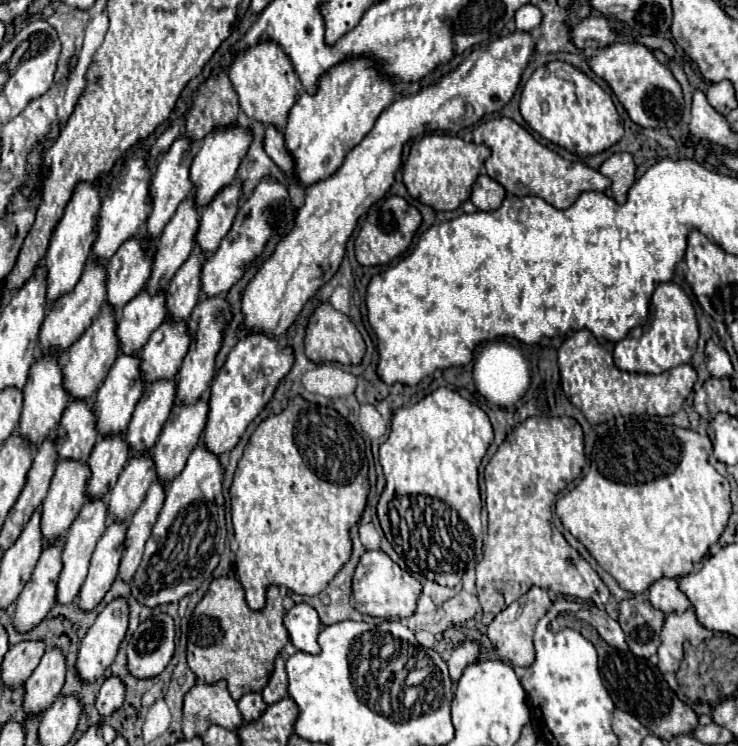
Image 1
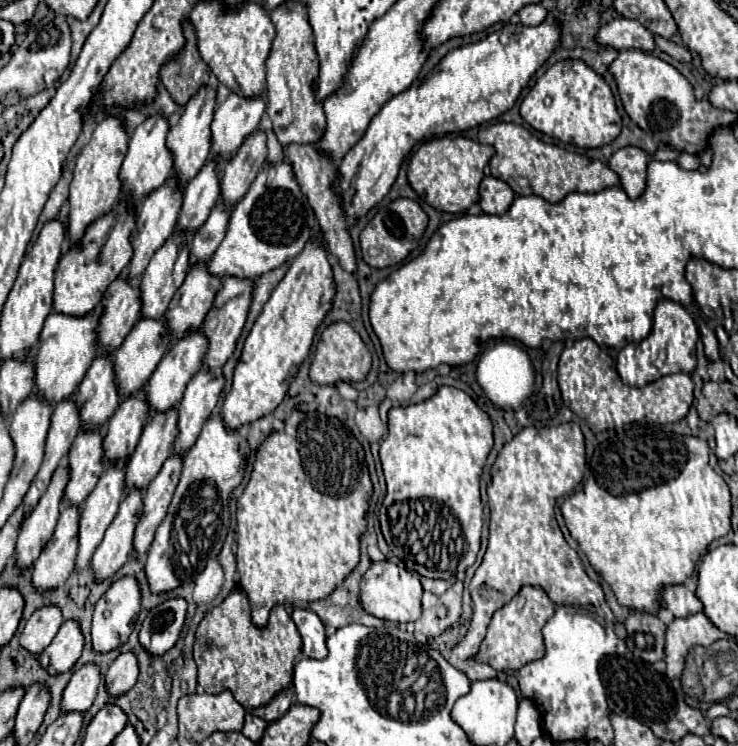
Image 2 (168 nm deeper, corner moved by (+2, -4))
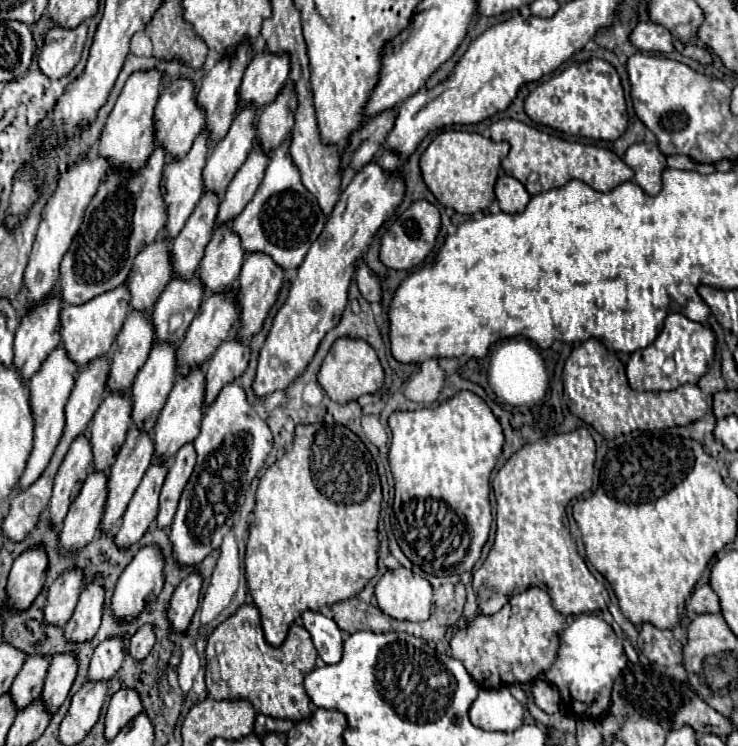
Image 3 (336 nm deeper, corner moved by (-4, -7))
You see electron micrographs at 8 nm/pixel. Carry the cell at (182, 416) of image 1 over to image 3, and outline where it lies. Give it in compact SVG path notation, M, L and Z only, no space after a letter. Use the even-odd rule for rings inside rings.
M226 339L212 359L204 365L204 377L206 377L206 395L204 405L212 405L222 391L224 385L236 381L244 369L248 367L250 359L250 347L244 343L238 343L236 339Z

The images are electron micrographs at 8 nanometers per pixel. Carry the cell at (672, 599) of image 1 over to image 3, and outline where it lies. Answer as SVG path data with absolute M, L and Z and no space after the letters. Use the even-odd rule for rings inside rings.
M702 585L702 587L694 589L694 593L688 597L686 609L702 615L702 613L718 613L720 605L718 605L718 597L710 589L710 585Z

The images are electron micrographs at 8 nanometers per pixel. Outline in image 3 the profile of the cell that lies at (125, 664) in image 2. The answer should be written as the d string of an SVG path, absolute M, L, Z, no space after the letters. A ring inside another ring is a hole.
M144 625L144 627L138 629L136 635L130 639L130 643L128 643L128 655L134 657L138 663L144 661L144 659L150 655L150 651L152 651L152 647L154 647L154 641L156 641L156 639L154 639L152 627Z

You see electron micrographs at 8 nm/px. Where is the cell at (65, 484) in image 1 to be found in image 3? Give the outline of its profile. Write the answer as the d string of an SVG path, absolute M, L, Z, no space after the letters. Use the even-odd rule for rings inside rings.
M108 393L88 427L94 471L108 473L130 429L130 399L124 393Z

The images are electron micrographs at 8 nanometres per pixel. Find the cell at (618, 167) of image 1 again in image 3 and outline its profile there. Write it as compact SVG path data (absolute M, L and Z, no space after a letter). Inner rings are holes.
M636 143L628 147L624 163L634 171L634 181L642 187L646 195L660 193L660 175L666 169L666 157L660 153L658 145Z

